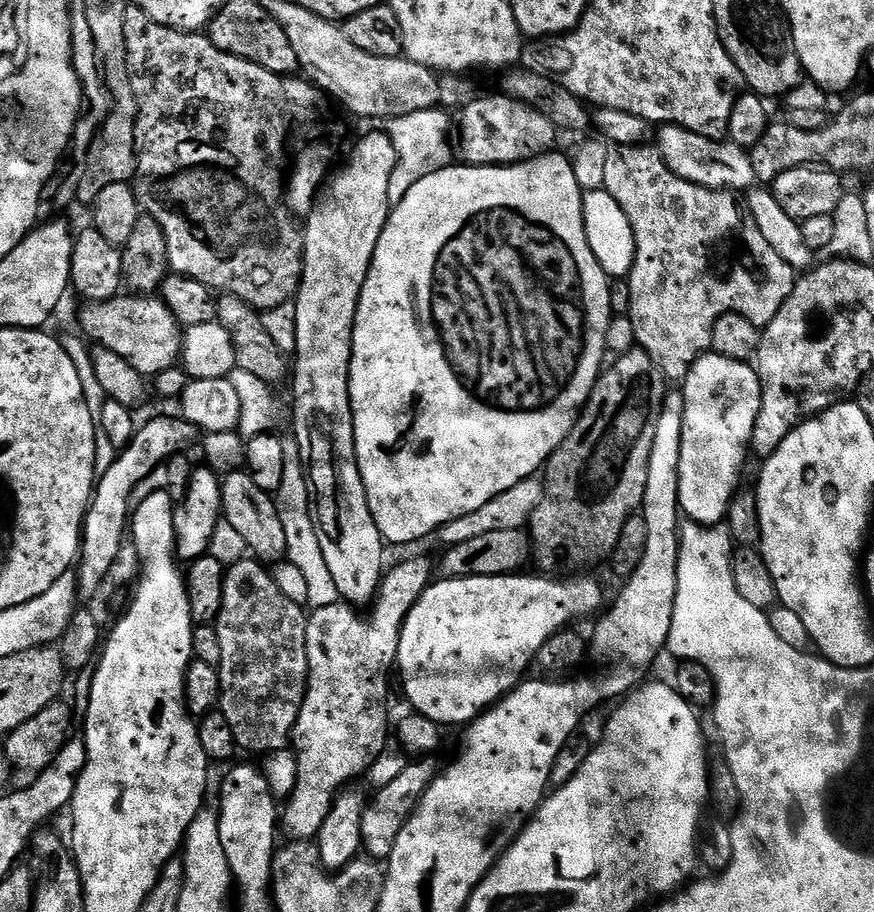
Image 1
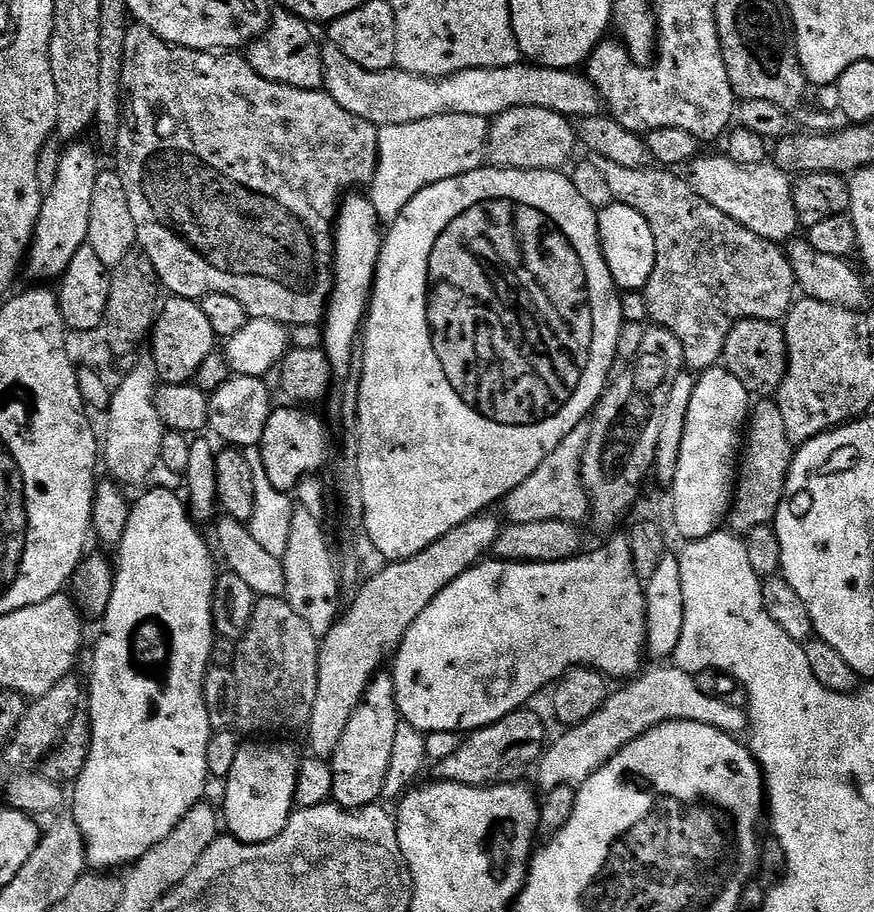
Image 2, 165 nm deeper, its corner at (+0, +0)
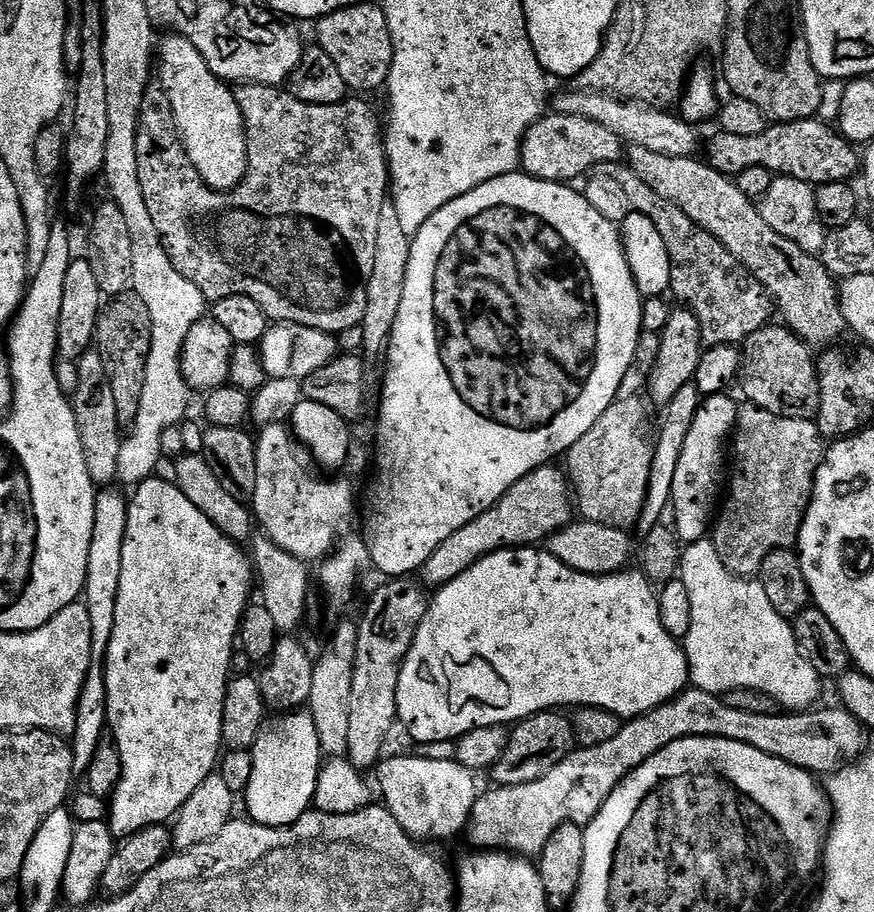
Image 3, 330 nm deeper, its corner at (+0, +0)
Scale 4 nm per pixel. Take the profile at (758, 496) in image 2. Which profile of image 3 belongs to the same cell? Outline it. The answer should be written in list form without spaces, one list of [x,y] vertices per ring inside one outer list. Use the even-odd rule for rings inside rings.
[[[745,403],[736,414],[734,448],[735,444],[736,457],[733,460],[731,457],[730,479],[726,484],[727,495],[729,492],[732,497],[723,501],[715,517],[710,539],[714,550],[718,550],[718,558],[722,558],[724,565],[735,576],[752,578],[759,573],[762,562],[766,562],[771,552],[779,548],[797,547],[802,522],[812,501],[816,475],[824,461],[826,440],[820,435],[820,427],[813,421],[782,418],[778,414],[770,414],[770,410],[762,410],[758,406]]]

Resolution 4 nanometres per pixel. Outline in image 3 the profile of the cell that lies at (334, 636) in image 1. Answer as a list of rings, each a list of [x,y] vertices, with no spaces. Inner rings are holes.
[[[556,466],[535,468],[526,474],[490,510],[478,514],[474,522],[466,522],[462,530],[454,530],[438,550],[424,564],[422,580],[429,589],[436,590],[458,578],[470,566],[482,558],[504,548],[530,548],[540,546],[558,530],[567,527],[574,520],[574,496],[570,491],[570,481]]]

